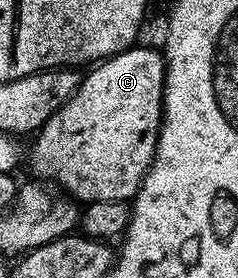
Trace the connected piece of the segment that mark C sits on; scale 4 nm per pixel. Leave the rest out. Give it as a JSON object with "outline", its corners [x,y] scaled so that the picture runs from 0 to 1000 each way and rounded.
{"outline":[[[538,173],[521,187],[487,194],[479,205],[445,209],[408,241],[382,245],[395,252],[366,277],[349,273],[332,288],[328,324],[176,446],[172,464],[155,468],[151,489],[139,496],[139,504],[147,500],[143,525],[130,536],[122,525],[118,594],[126,579],[130,615],[160,637],[197,637],[202,647],[231,651],[261,676],[248,683],[273,687],[298,712],[324,716],[332,727],[374,730],[387,723],[433,723],[437,716],[542,727],[563,698],[576,694],[580,676],[597,669],[605,629],[622,619],[634,586],[647,579],[647,547],[664,525],[664,464],[681,450],[681,331],[697,309],[697,223],[668,180],[660,191],[647,176],[580,173]]]}

